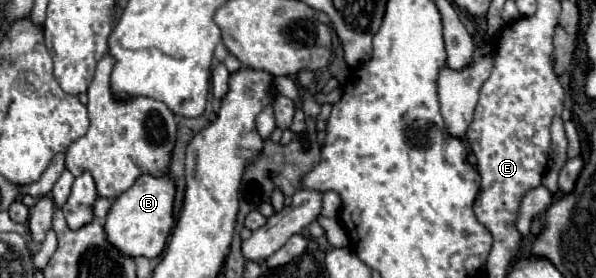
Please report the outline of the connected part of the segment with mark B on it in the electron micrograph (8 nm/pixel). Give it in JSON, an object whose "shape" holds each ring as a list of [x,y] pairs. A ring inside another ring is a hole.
{"shape":[[[167,174],[139,176],[129,190],[125,190],[119,198],[115,198],[107,214],[105,232],[109,234],[109,242],[113,242],[113,246],[117,246],[121,254],[129,254],[133,258],[135,256],[157,258],[163,252],[167,236],[175,224],[173,202],[175,202],[175,182]]]}

